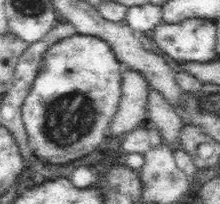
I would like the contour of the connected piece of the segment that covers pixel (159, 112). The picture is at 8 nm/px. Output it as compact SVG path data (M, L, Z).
M151 91L147 105L147 124L157 128L163 137L171 139L177 143L174 151L184 151L184 145L181 145L180 133L186 124L186 119L176 111L164 98L158 93Z

